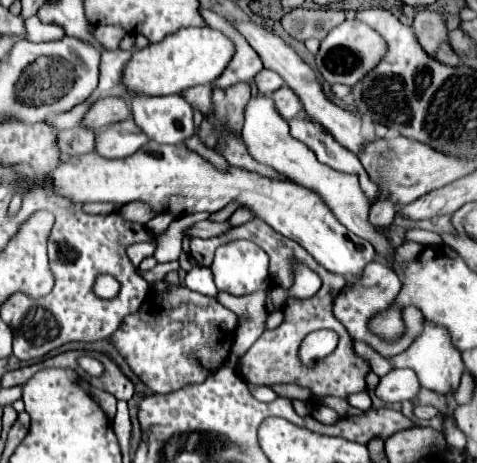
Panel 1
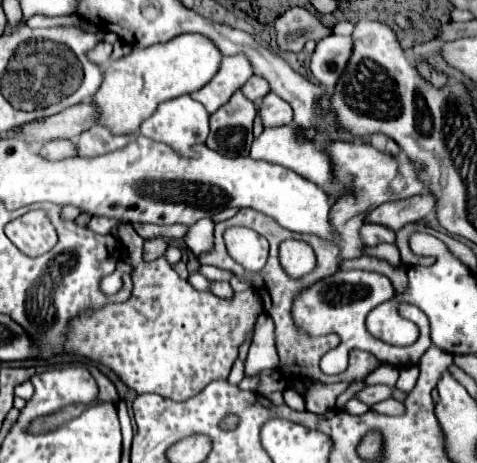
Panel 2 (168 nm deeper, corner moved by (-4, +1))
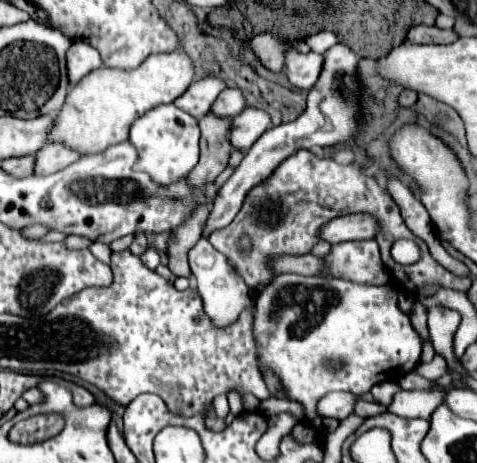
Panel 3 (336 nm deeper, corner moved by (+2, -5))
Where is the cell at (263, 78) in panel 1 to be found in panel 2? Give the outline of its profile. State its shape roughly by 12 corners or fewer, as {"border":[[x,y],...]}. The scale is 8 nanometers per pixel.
{"border":[[252,76],[242,94],[256,102],[270,92],[264,78]]}

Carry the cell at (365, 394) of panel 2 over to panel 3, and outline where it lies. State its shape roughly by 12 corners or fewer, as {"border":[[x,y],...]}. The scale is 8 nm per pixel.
{"border":[[330,392],[318,402],[318,414],[344,420],[354,412],[358,396]]}

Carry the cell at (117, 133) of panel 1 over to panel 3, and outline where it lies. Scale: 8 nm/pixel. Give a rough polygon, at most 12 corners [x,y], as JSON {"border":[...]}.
{"border":[[62,142],[36,154],[34,174],[58,172],[82,154]]}

